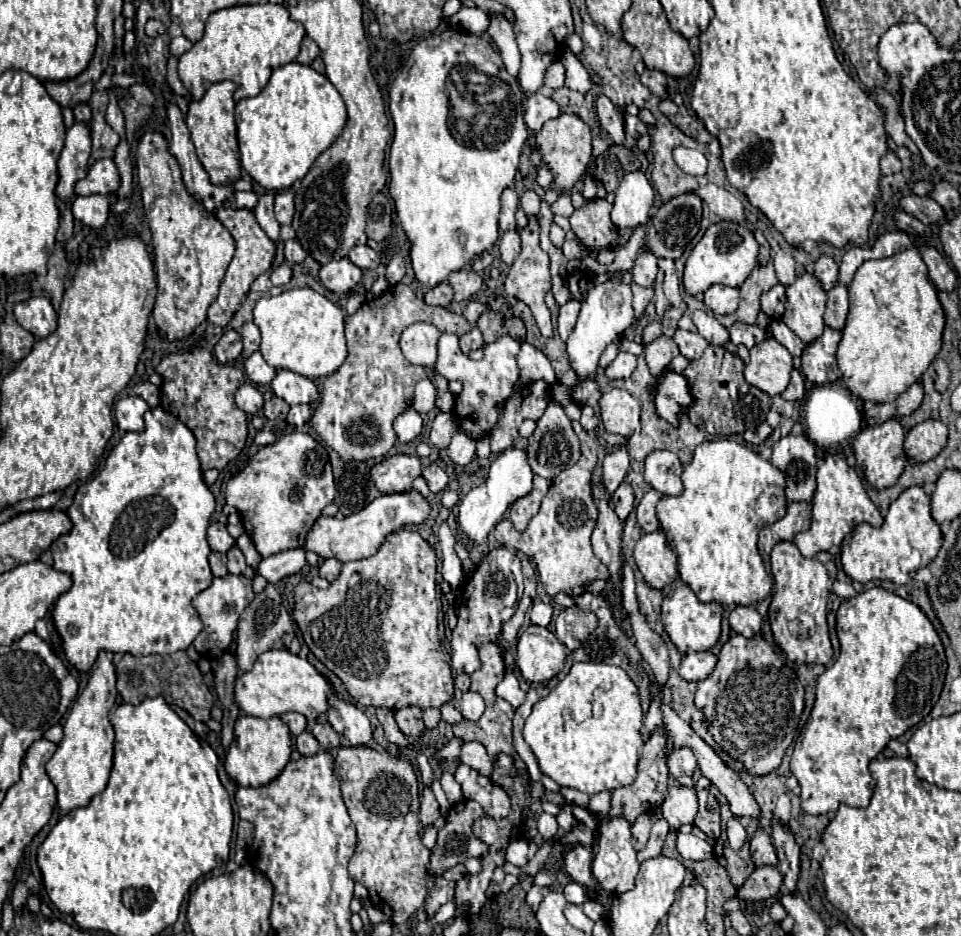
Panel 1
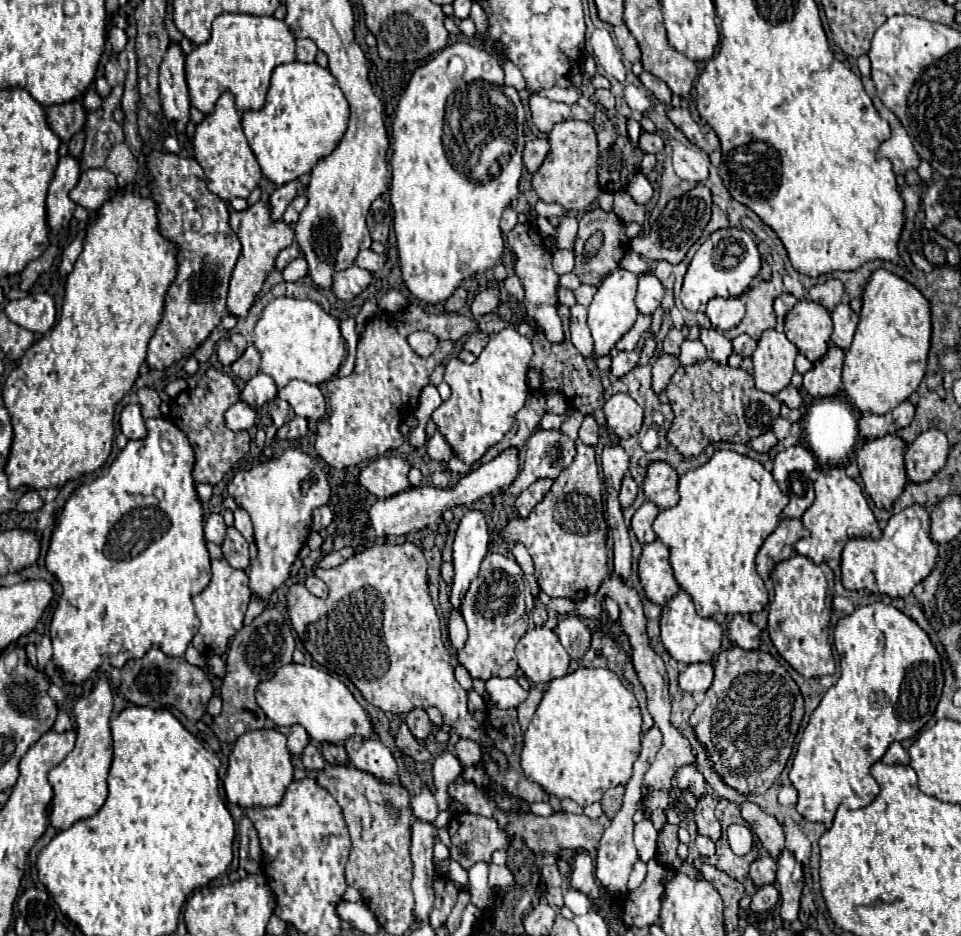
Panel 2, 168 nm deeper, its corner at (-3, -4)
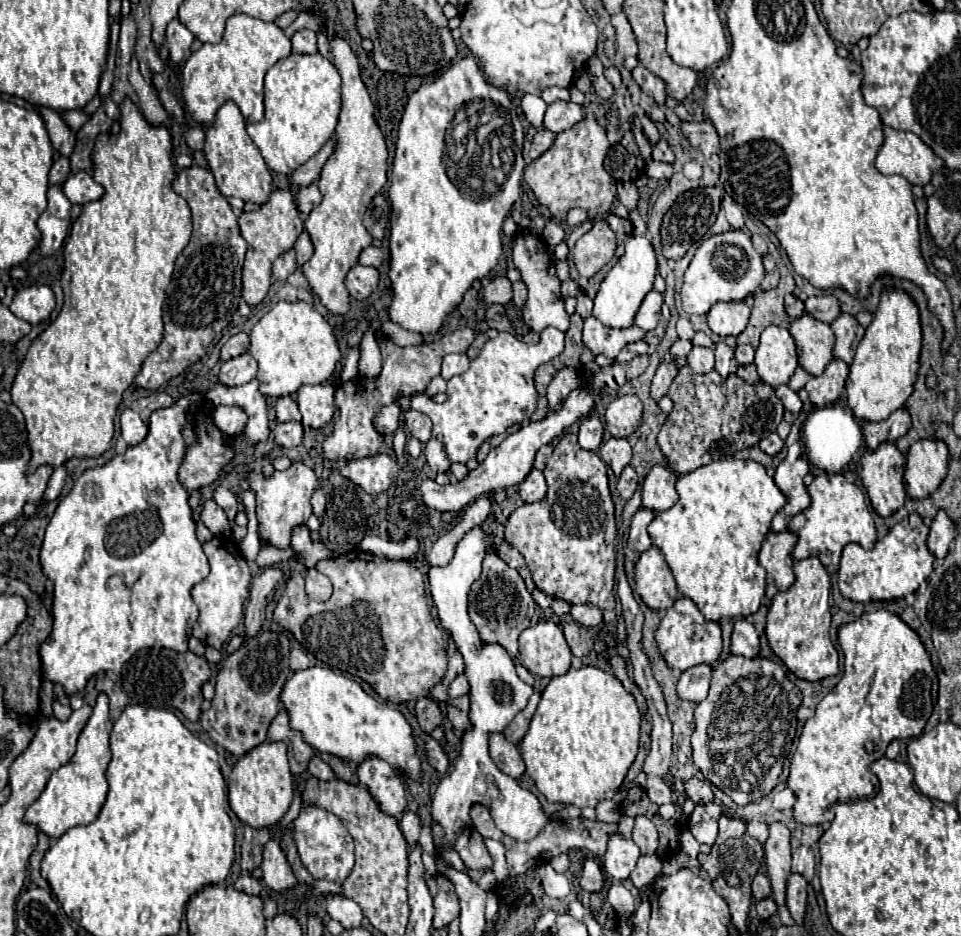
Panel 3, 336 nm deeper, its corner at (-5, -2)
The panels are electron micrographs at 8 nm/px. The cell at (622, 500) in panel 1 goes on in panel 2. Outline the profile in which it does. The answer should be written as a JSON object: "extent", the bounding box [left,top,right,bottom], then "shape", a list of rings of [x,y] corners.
{"extent":[619,473,637,507],"shape":[[[627,473],[625,479],[623,479],[623,485],[621,485],[621,493],[619,493],[619,501],[621,501],[621,507],[629,507],[637,497],[637,483],[633,481],[633,477]]]}

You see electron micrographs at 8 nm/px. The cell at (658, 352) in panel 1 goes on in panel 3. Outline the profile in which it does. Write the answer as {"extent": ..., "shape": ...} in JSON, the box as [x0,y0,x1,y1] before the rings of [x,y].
{"extent":[651,361,679,401],"shape":[[[663,361],[663,363],[657,367],[657,373],[655,373],[653,383],[651,383],[651,397],[653,397],[655,401],[659,401],[659,399],[667,393],[667,389],[669,389],[673,377],[677,375],[677,371],[679,371],[679,369],[677,369],[677,365],[675,365],[673,361]]]}

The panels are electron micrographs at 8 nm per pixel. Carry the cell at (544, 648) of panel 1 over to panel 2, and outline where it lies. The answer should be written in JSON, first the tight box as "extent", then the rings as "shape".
{"extent":[515,627,571,683],"shape":[[[533,627],[527,631],[519,639],[515,653],[521,671],[533,683],[549,683],[551,679],[565,677],[571,663],[555,631],[547,627]]]}

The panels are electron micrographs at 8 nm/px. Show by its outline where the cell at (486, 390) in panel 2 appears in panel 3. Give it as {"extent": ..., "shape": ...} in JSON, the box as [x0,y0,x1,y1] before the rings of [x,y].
{"extent":[411,327,565,463],"shape":[[[547,327],[541,333],[541,341],[535,345],[529,345],[525,341],[519,341],[511,333],[499,333],[495,339],[489,339],[485,343],[485,347],[471,361],[471,367],[465,373],[455,375],[447,381],[447,397],[449,399],[445,403],[439,405],[433,399],[429,399],[427,395],[413,395],[411,397],[411,409],[425,413],[433,421],[433,437],[445,445],[449,461],[467,463],[469,459],[473,459],[477,455],[477,449],[481,447],[481,443],[485,439],[489,439],[491,435],[497,435],[497,433],[505,433],[511,425],[517,425],[525,417],[531,417],[531,413],[535,411],[535,405],[537,405],[533,373],[541,363],[557,357],[563,351],[563,337],[565,335],[559,329]]]}

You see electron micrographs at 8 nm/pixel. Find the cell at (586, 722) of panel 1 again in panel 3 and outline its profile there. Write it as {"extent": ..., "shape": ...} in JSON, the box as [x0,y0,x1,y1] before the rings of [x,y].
{"extent":[519,665,641,807],"shape":[[[587,665],[569,669],[561,677],[553,677],[541,693],[539,707],[531,719],[531,727],[523,737],[519,751],[525,761],[527,775],[535,781],[537,789],[551,803],[571,803],[575,807],[595,807],[611,791],[619,789],[639,749],[641,713],[635,697],[621,685],[621,681],[599,667]]]}

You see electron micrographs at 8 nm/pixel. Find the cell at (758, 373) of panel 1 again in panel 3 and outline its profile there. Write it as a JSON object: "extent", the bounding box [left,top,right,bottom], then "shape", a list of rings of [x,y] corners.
{"extent":[755,325,797,389],"shape":[[[769,325],[761,333],[761,343],[755,351],[755,367],[761,381],[773,389],[789,383],[797,367],[797,351],[787,327]]]}

